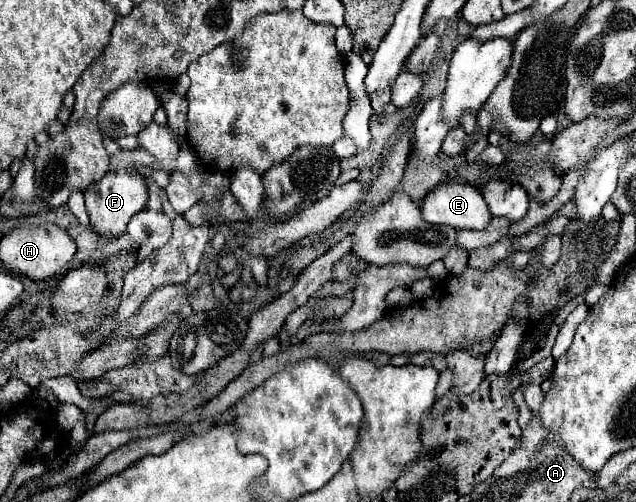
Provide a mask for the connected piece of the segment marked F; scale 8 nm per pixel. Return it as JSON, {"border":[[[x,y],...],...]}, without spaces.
{"border":[[[135,170],[107,172],[97,180],[89,190],[85,190],[85,208],[91,220],[91,226],[101,236],[119,236],[125,232],[127,222],[147,206],[149,190],[145,178]]]}

